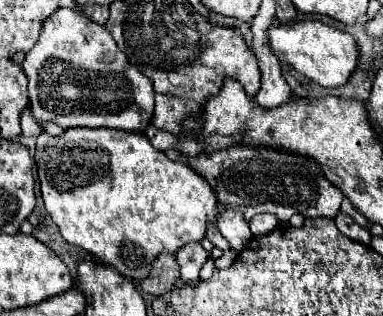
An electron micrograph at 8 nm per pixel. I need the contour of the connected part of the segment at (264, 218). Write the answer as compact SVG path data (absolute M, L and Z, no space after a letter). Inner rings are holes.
M259 213L255 215L251 221L249 221L249 227L251 227L251 233L257 237L257 235L267 235L271 233L273 229L279 227L279 219L273 215L273 213Z

